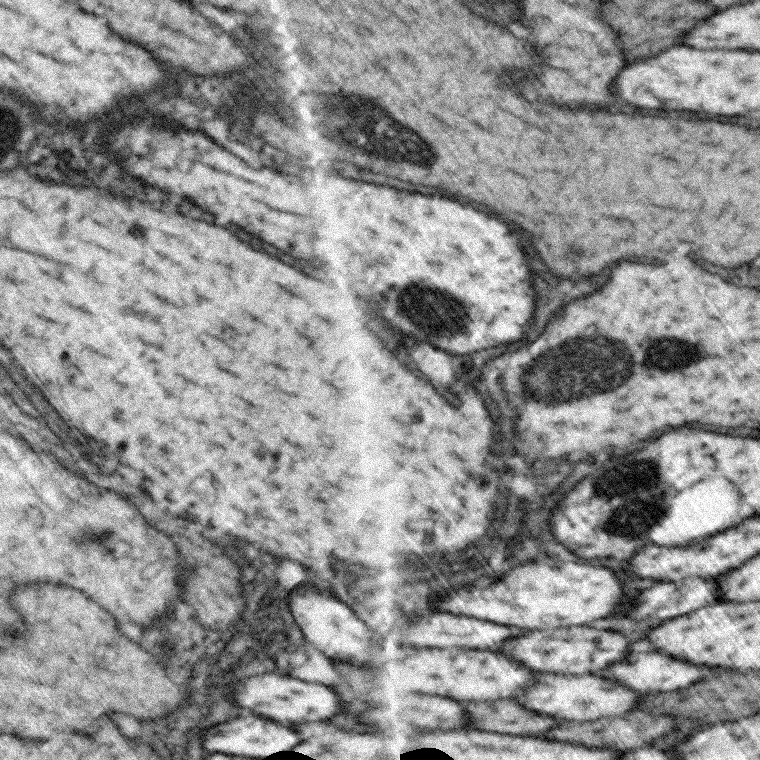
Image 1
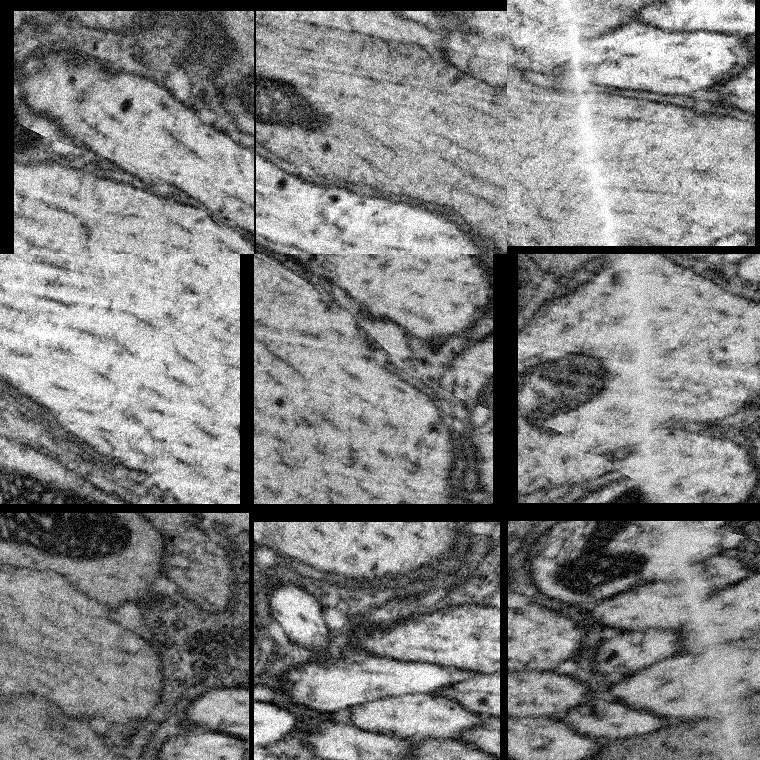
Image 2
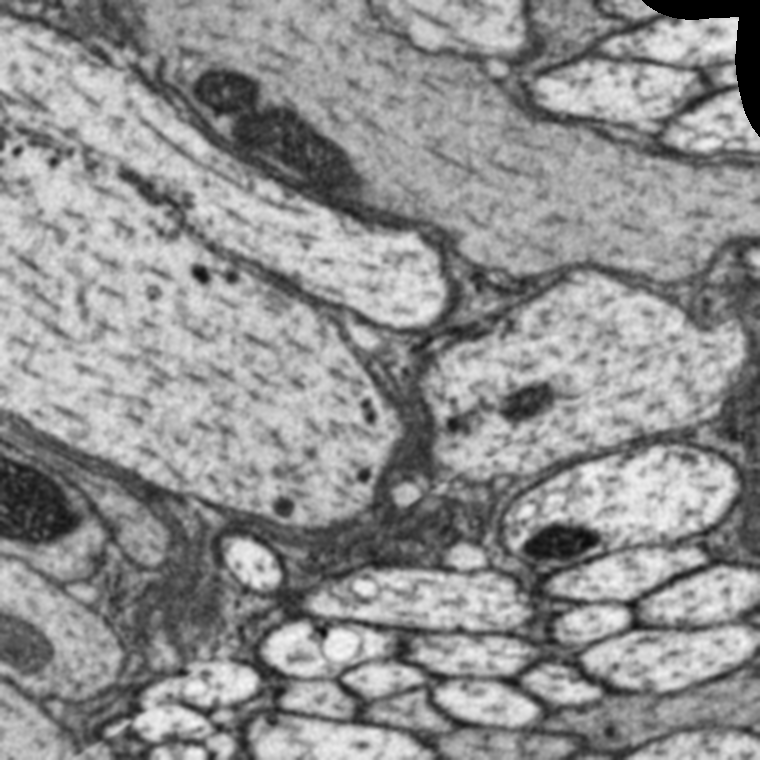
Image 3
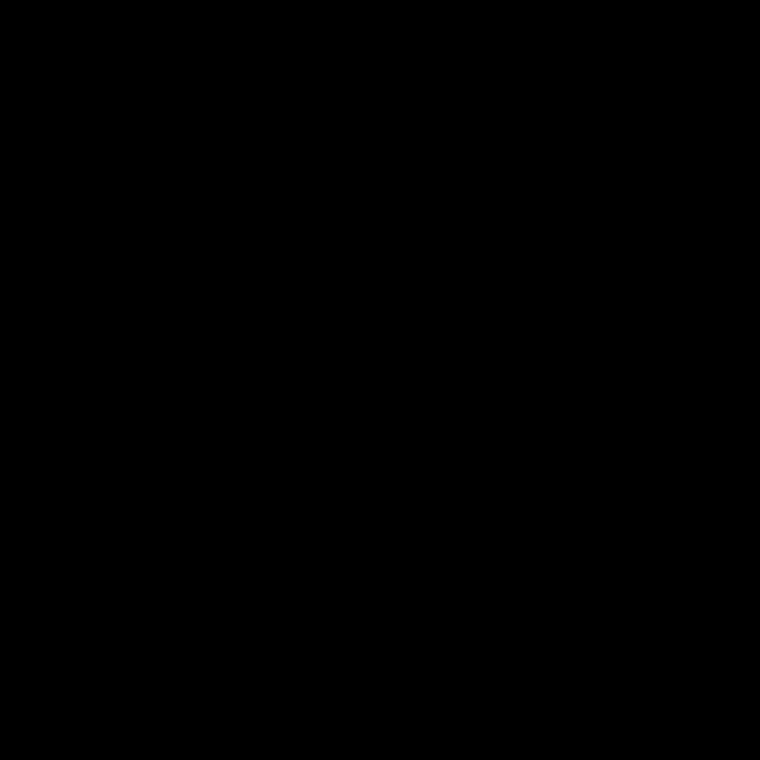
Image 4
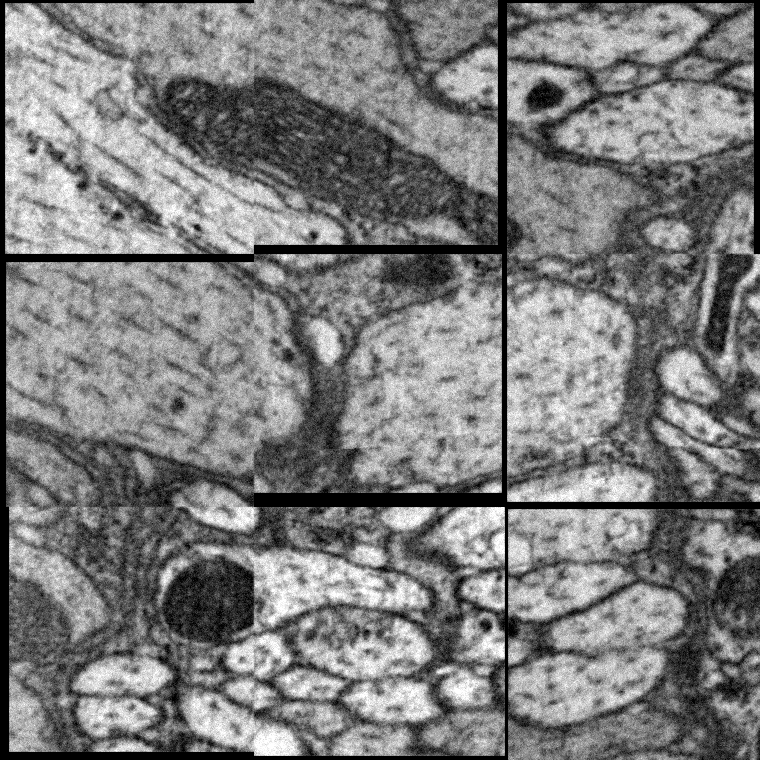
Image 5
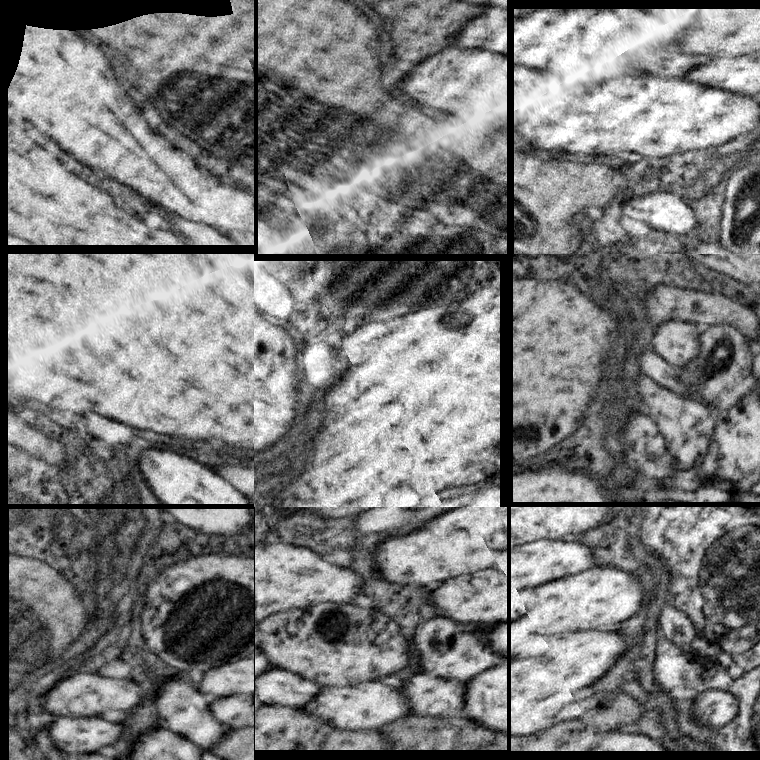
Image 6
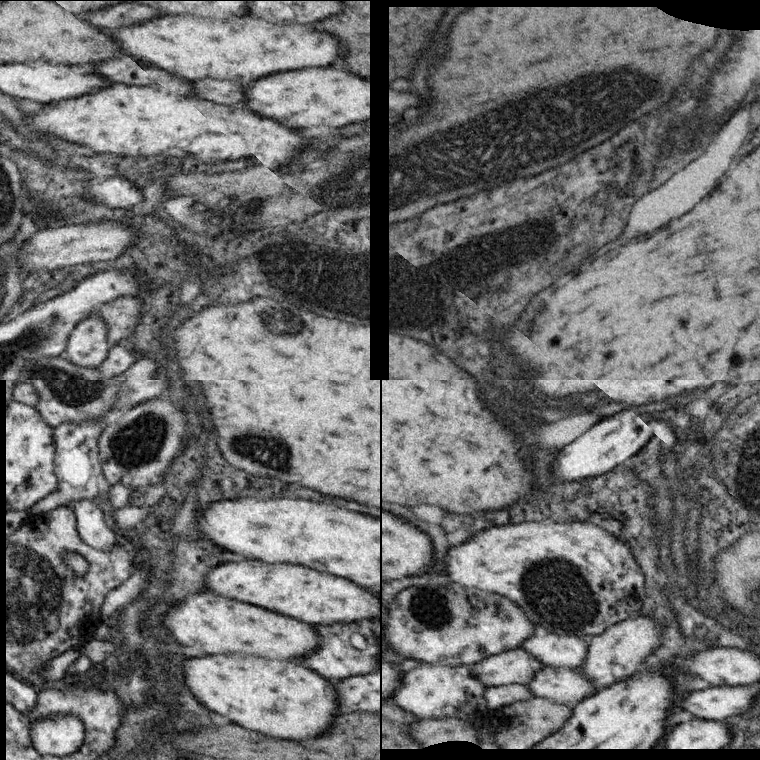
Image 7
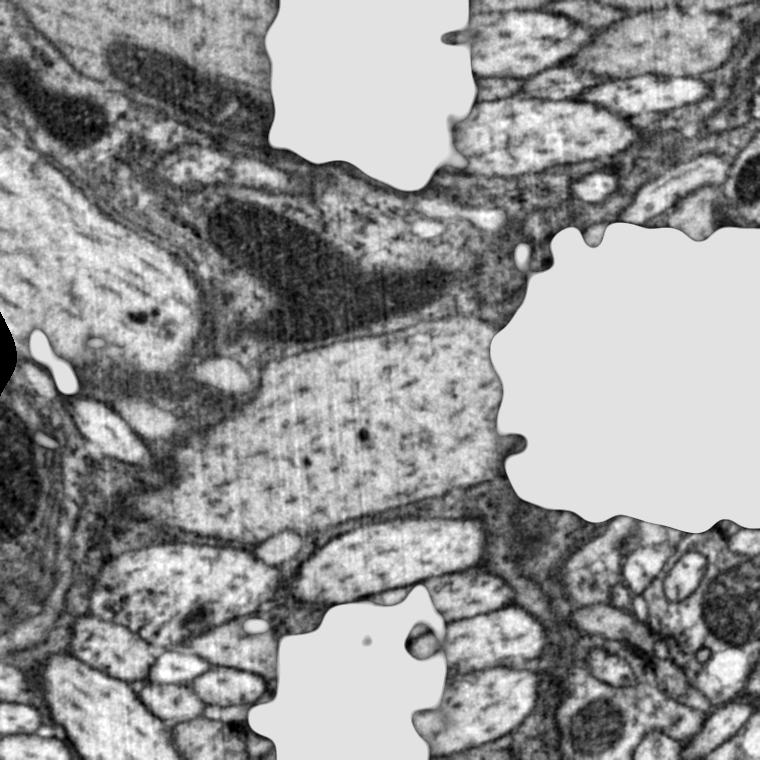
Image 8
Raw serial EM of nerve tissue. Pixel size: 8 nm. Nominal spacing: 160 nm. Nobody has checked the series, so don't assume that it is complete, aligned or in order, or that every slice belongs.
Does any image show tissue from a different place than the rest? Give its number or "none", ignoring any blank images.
none

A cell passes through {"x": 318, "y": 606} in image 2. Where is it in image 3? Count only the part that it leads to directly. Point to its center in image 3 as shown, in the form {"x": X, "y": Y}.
{"x": 256, "y": 565}

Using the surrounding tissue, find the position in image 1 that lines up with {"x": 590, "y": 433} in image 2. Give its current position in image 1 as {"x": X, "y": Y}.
{"x": 598, "y": 420}

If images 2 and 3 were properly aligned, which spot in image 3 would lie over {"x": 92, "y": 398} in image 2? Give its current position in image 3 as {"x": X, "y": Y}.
{"x": 80, "y": 396}

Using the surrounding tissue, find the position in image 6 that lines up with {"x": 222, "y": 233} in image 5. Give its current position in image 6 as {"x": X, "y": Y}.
{"x": 236, "y": 239}

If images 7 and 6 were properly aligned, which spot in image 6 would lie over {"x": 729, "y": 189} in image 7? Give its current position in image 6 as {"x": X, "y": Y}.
{"x": 53, "y": 182}

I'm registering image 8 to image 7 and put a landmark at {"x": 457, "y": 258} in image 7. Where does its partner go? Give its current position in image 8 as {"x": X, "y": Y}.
{"x": 319, "y": 245}

